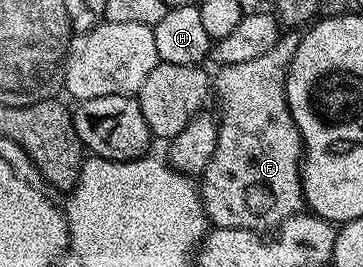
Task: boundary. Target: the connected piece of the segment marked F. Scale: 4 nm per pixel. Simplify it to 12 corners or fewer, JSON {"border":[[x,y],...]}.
{"border":[[300,39],[220,66],[198,182],[213,227],[272,232],[305,209],[286,100]]}

